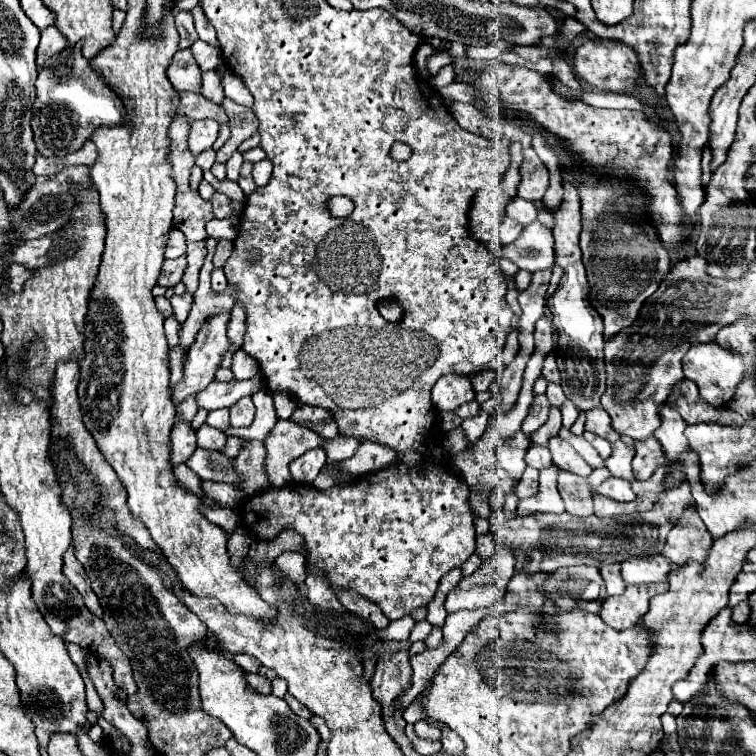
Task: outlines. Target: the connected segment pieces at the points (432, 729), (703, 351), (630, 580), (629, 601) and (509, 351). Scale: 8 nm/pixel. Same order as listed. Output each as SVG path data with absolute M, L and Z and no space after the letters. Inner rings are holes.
M418 722L416 726L414 726L414 730L416 730L416 734L420 736L420 738L430 738L430 740L436 740L436 738L440 738L440 730L436 728L436 726L432 726L432 724L428 724L428 722Z
M716 342L692 344L682 358L682 366L684 366L684 376L696 382L696 386L700 388L700 396L716 408L726 406L730 402L730 398L734 396L736 384L742 380L742 372L744 372L742 358L738 358L738 354L730 354L728 350L722 350Z
M666 556L630 558L630 560L624 560L620 566L622 566L622 576L624 576L626 584L668 582L668 574L678 568Z
M628 586L620 596L608 596L602 602L600 618L614 630L634 628L648 612L650 598L664 592L666 586Z
M514 330L514 332L508 334L506 344L502 348L502 360L510 362L510 360L516 358L516 354L518 354L518 330Z

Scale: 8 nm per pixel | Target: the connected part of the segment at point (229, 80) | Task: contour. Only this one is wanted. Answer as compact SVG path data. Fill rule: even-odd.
M226 72L222 76L222 86L224 86L224 94L228 98L232 98L234 102L238 104L244 104L244 106L252 106L252 94L250 90L246 90L246 84L242 82L240 76L236 76L234 72Z

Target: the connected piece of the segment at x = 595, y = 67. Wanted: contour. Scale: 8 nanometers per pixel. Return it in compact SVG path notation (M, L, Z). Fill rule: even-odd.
M588 40L574 52L574 72L588 86L604 92L634 92L640 76L640 64L630 46L616 40Z

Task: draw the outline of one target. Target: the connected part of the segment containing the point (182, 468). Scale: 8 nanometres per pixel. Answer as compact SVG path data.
M178 464L174 468L174 476L176 476L178 486L182 486L184 490L188 490L192 494L198 494L198 496L202 494L202 490L200 490L200 476L194 474L190 468L186 468L186 464Z

